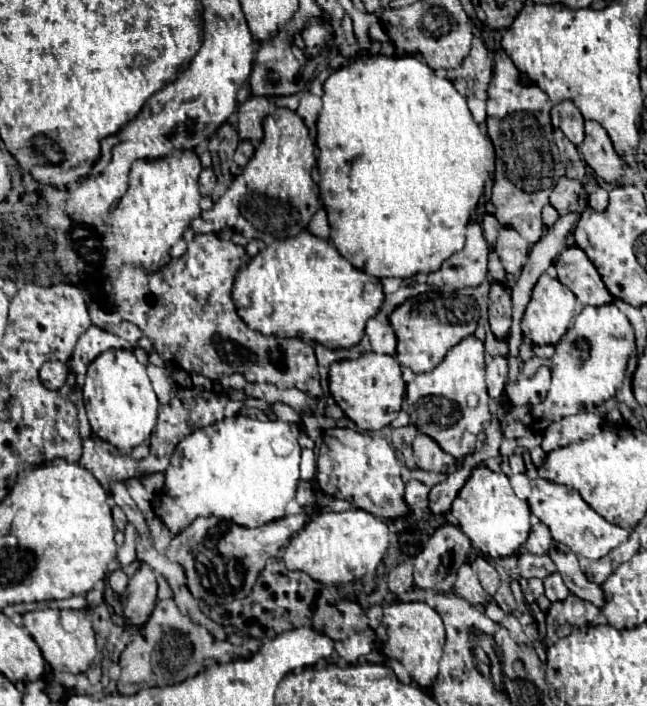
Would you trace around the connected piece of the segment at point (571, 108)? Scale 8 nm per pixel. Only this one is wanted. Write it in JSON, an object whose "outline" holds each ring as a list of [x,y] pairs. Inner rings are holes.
{"outline":[[[572,100],[558,102],[550,110],[550,116],[552,124],[560,128],[568,140],[572,140],[576,146],[584,142],[584,118]]]}

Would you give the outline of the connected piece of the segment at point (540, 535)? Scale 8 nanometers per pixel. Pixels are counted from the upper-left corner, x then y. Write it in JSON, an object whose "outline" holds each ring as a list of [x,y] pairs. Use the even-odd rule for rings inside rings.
{"outline":[[[532,515],[530,538],[526,542],[526,550],[530,554],[548,554],[550,546],[552,546],[550,530],[536,516]]]}

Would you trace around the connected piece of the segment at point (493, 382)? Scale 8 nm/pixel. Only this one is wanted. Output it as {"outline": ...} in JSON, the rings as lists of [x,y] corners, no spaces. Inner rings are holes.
{"outline":[[[492,358],[486,370],[486,392],[490,398],[498,400],[502,396],[502,388],[506,382],[506,372],[508,372],[508,364],[506,358]]]}

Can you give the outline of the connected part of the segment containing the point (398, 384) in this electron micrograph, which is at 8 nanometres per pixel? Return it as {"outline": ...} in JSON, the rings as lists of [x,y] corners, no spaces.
{"outline":[[[366,352],[354,360],[342,360],[336,364],[336,372],[330,380],[334,396],[342,402],[342,408],[346,408],[348,412],[348,418],[354,420],[360,430],[378,432],[390,426],[402,410],[406,384],[396,356]]]}

